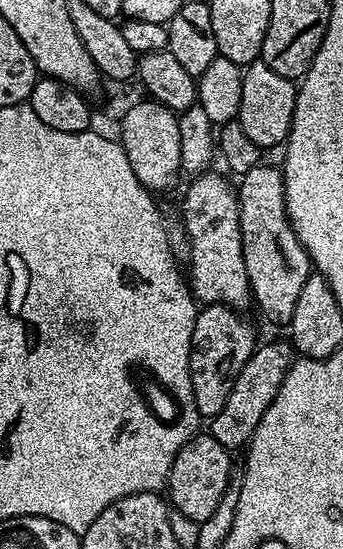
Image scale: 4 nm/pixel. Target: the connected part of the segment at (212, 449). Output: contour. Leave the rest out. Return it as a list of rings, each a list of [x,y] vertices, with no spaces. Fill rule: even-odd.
[[[197,433],[196,437],[189,440],[178,452],[178,456],[174,456],[174,464],[170,468],[166,483],[171,509],[197,524],[210,520],[214,508],[218,508],[218,502],[226,492],[228,481],[233,476],[232,458],[230,451],[218,444],[218,440],[214,440],[211,433]]]

